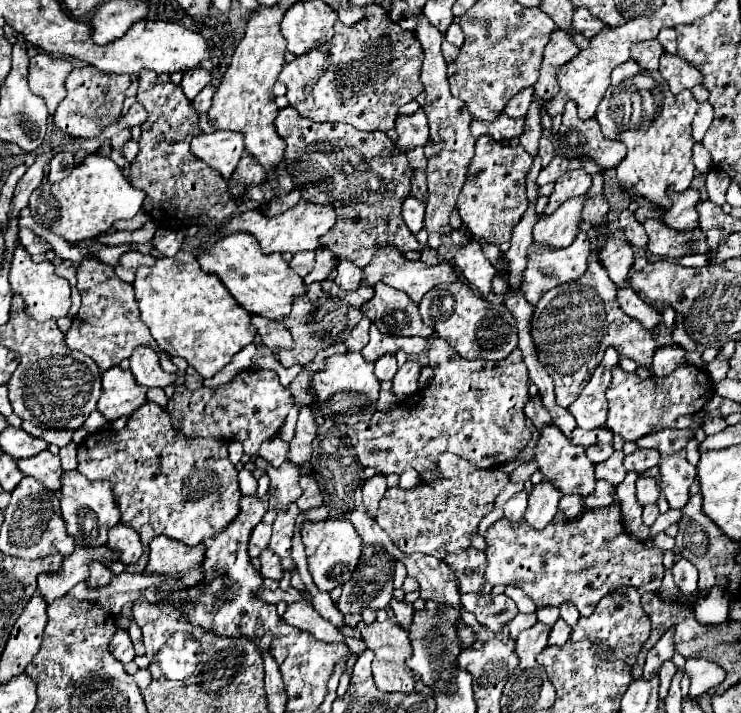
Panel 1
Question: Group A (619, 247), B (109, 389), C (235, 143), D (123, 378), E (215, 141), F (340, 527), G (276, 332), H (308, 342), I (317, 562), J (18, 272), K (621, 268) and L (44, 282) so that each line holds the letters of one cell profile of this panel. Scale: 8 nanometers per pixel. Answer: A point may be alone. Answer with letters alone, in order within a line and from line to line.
A K
B D
C E
F I
G
H
J L

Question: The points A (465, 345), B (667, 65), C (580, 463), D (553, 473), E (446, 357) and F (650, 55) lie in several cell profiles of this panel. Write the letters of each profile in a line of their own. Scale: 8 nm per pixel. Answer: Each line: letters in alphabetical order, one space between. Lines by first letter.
A
B
C D
E
F

